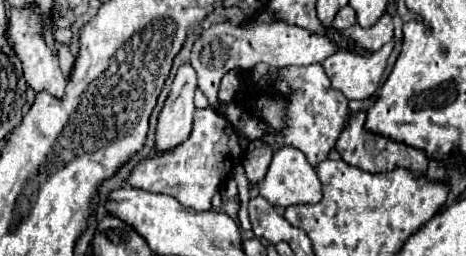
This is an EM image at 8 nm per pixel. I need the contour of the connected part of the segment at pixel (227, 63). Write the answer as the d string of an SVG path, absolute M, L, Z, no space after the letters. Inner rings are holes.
M221 22L221 24L213 24L209 30L201 32L197 42L193 44L191 66L197 72L201 92L205 94L209 104L215 108L219 82L227 74L227 70L233 70L233 68L249 70L261 62L275 66L275 68L309 66L309 64L323 62L325 58L337 54L339 50L343 50L343 48L337 46L337 42L329 34L309 32L307 28L285 24L285 22L253 24L253 26L233 26L229 22ZM197 56L199 56L199 60L197 60Z

